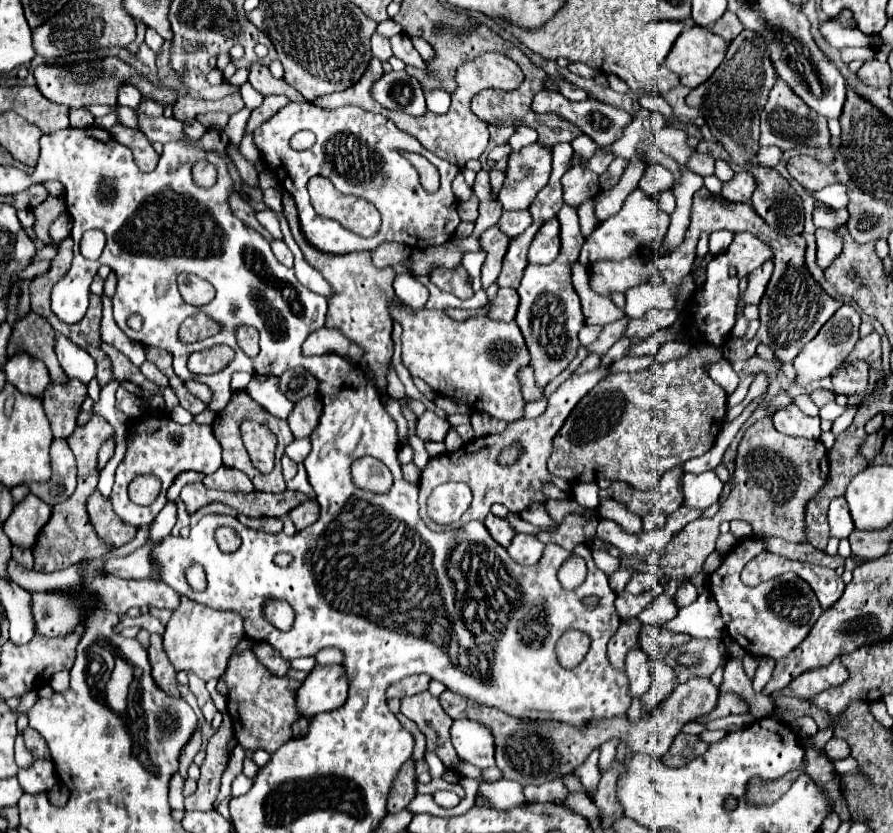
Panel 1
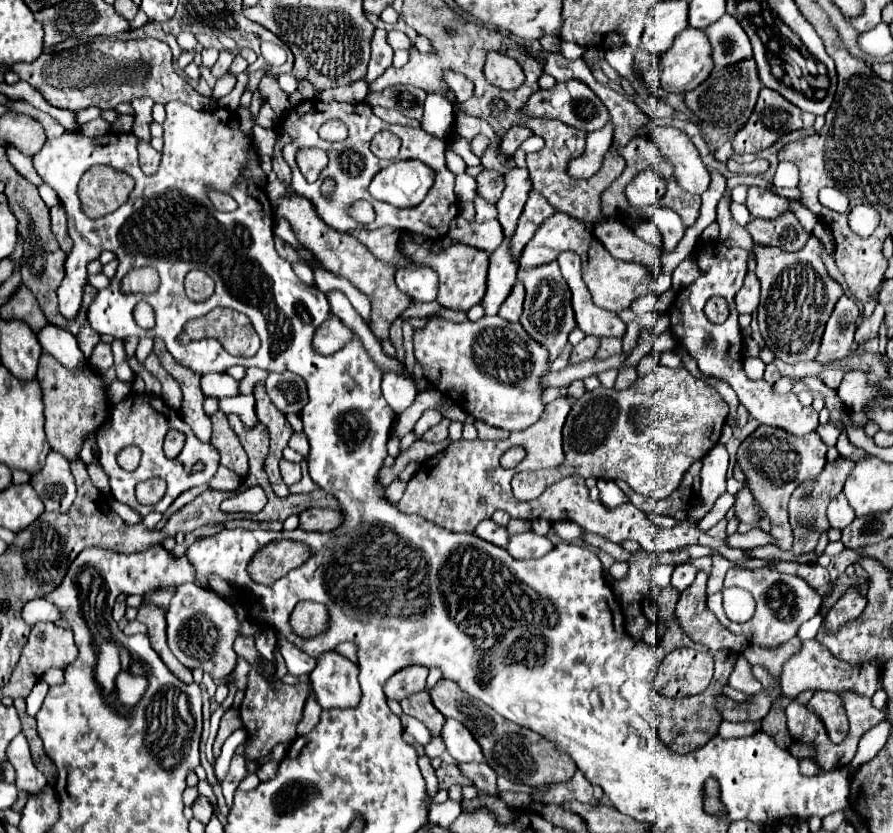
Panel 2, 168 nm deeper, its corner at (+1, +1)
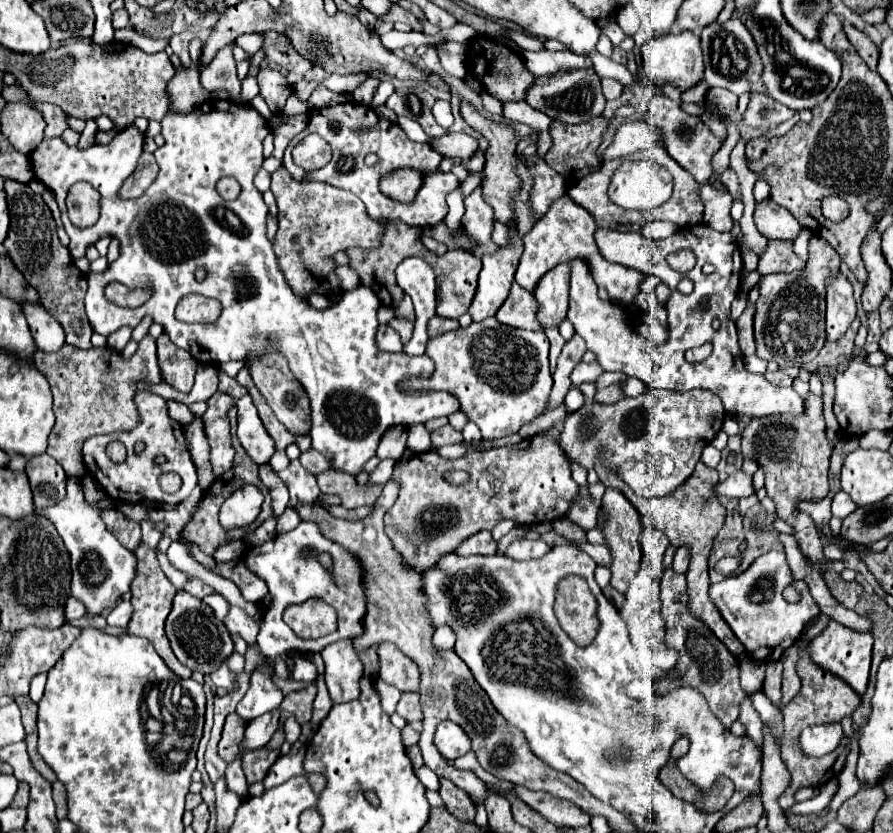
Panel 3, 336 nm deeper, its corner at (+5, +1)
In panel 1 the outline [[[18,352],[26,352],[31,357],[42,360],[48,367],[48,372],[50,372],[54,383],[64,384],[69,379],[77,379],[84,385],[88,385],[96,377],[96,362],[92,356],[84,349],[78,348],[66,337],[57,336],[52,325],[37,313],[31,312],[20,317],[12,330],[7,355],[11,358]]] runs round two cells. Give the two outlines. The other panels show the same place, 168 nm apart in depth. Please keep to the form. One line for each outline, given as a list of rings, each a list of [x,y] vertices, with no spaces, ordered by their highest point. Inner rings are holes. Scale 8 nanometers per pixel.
[[[31,312],[20,317],[13,328],[7,355],[11,358],[18,352],[26,352],[31,357],[42,360],[48,367],[53,382],[64,384],[69,378],[58,362],[56,342],[57,334],[52,325],[44,317]]]
[[[57,336],[55,351],[60,367],[69,379],[77,379],[88,385],[96,377],[96,362],[92,356],[66,337]]]

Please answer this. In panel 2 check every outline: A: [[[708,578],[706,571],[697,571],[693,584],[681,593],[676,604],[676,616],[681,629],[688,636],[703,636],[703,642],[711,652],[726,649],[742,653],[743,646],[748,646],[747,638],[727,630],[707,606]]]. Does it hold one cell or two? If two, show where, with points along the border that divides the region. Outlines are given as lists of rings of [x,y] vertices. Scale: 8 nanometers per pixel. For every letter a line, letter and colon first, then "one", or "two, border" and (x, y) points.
A: one

